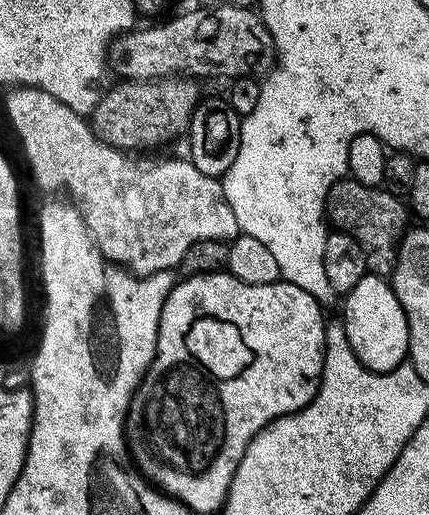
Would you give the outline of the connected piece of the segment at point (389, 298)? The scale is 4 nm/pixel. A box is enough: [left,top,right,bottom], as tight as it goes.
[344,273,409,373]

